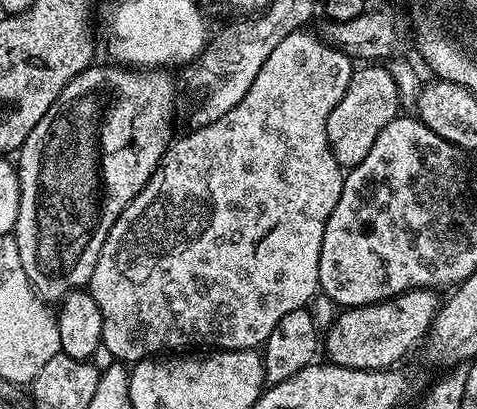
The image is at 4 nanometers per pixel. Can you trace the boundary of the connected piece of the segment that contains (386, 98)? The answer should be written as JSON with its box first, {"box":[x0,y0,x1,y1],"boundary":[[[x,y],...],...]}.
{"box":[327,63,401,171],"boundary":[[[379,63],[364,64],[364,69],[356,68],[349,79],[349,87],[345,87],[345,95],[327,120],[327,138],[333,159],[344,170],[349,171],[365,155],[369,155],[369,147],[377,140],[377,135],[389,127],[393,118],[400,116],[401,108],[397,85],[387,67]]]}

